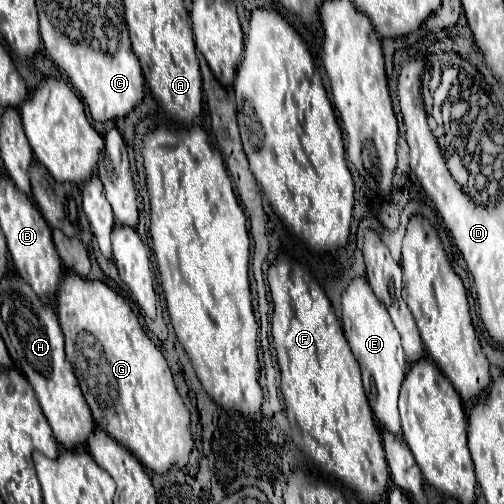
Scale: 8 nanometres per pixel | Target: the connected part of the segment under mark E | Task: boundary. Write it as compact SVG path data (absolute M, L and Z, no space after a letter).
M355 278L345 294L343 294L343 310L341 310L341 322L345 338L351 346L351 352L361 368L363 388L369 398L369 406L373 410L375 420L379 426L395 436L401 436L401 422L397 412L397 396L401 388L401 380L407 374L407 362L401 348L399 332L393 328L393 322L389 320L389 314L385 312L385 306L373 296L373 290L369 288L369 282L365 278Z

